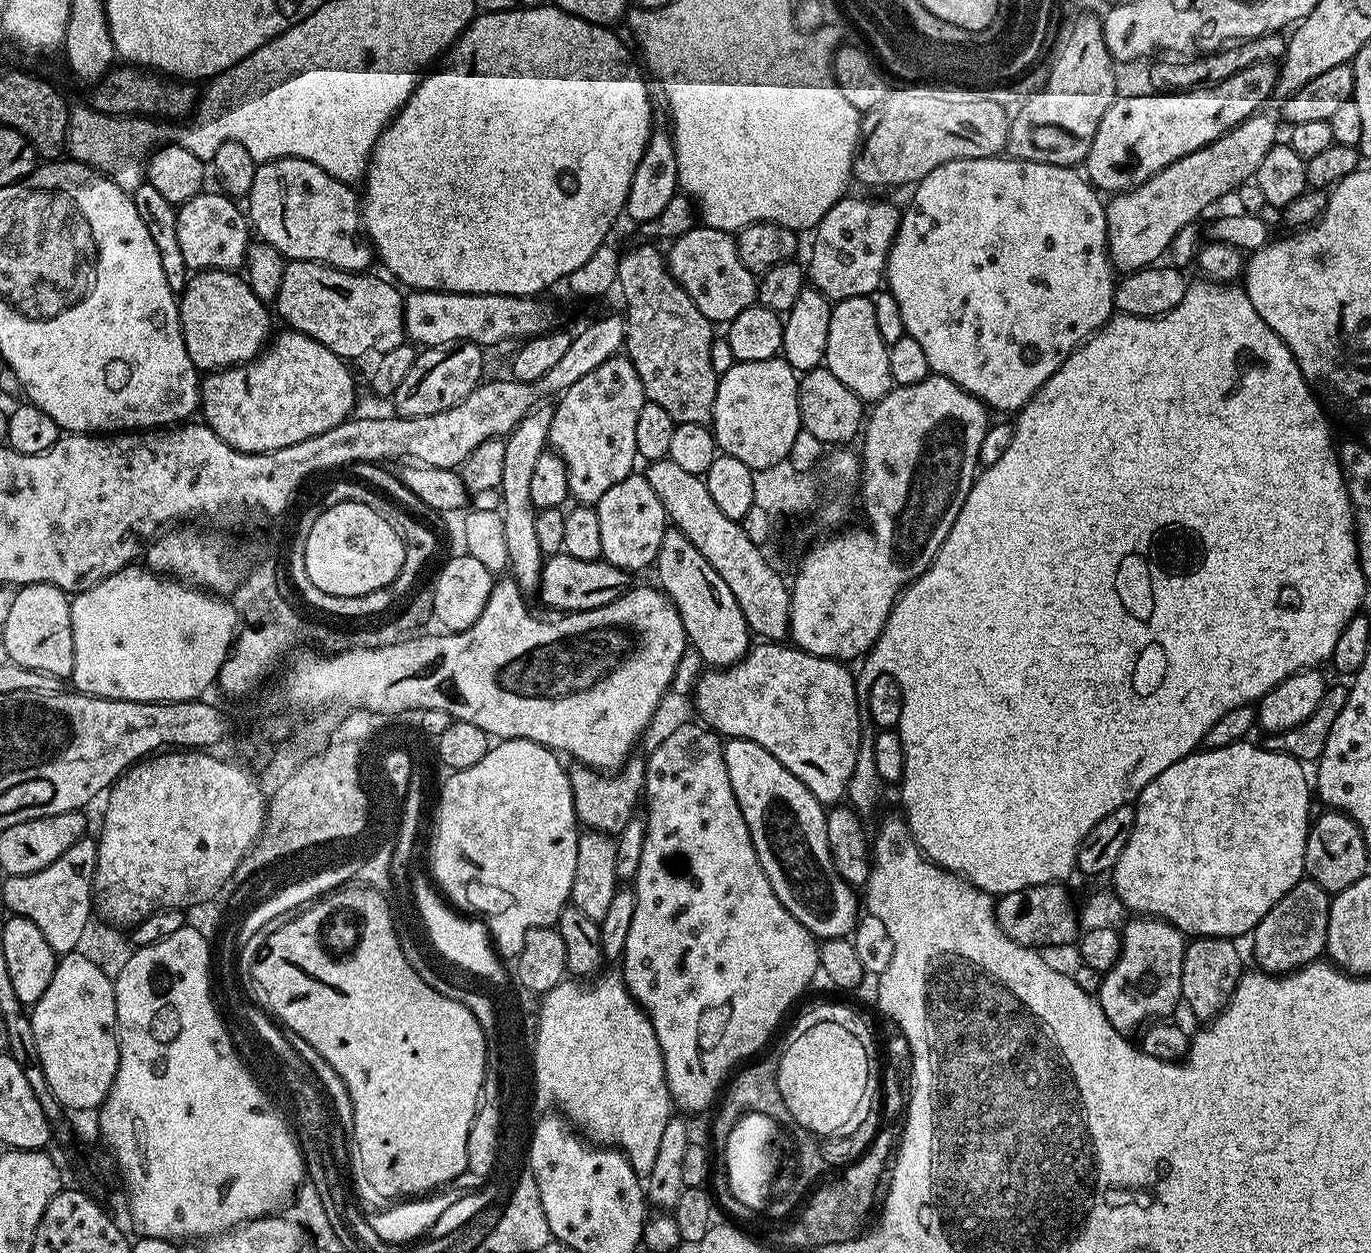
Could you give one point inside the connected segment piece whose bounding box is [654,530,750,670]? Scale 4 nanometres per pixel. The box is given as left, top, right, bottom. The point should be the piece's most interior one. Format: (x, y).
(717, 631)

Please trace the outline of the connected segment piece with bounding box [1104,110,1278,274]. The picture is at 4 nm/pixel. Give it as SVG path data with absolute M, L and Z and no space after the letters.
M1261 110L1205 148L1178 158L1178 162L1170 162L1170 166L1158 170L1158 174L1136 188L1113 195L1104 210L1108 256L1113 269L1127 274L1157 263L1180 230L1218 198L1255 177L1258 166L1262 166L1262 158L1266 158L1277 140L1275 118L1268 110Z

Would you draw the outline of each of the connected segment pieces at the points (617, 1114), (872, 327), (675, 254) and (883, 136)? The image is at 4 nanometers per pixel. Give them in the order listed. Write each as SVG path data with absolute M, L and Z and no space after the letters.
M601 975L588 983L565 978L560 981L558 986L554 986L549 992L543 993L542 1000L544 1000L544 1005L541 1003L538 1008L539 1020L536 1026L535 1044L530 1049L530 1055L532 1055L530 1068L531 1071L538 1071L539 1085L542 1086L542 1090L550 1098L555 1100L555 1107L561 1113L566 1114L567 1119L585 1137L591 1138L597 1145L611 1146L623 1152L625 1158L632 1162L633 1168L646 1170L650 1166L654 1166L656 1143L662 1138L662 1130L665 1128L666 1122L674 1115L672 1096L668 1092L668 1079L664 1073L664 1059L662 1058L662 1050L658 1046L658 1034L654 1034L654 1026L650 1022L647 1012L641 1008L640 1003L628 992L628 987L624 985L623 975L603 976Z
M855 296L833 303L824 364L834 374L834 378L846 385L861 402L878 401L892 391L894 385L890 374L888 345L882 334L878 334L872 296Z
M695 226L688 233L673 239L670 246L672 249L667 249L666 252L668 271L682 286L682 290L690 294L694 306L698 306L698 310L702 310L704 317L712 321L713 325L727 325L729 320L738 318L742 310L757 303L757 277L746 270L746 266L742 266L733 233L707 226Z
M893 87L883 104L875 113L876 121L872 129L865 131L859 145L856 161L852 164L852 175L864 184L873 184L880 188L883 184L915 185L930 170L942 166L951 160L962 158L990 158L1001 155L1008 146L1009 113L1004 113L1002 105L992 96L988 98L966 98L960 90L953 96L935 96L932 92L915 92L915 87Z

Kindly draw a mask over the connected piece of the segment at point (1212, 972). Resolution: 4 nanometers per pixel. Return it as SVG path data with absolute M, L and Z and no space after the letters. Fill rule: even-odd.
M1205 936L1195 937L1185 945L1181 999L1202 1022L1211 1021L1225 1007L1243 976L1244 966L1235 944L1229 937Z

